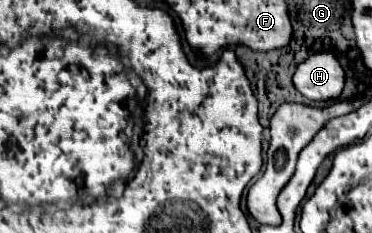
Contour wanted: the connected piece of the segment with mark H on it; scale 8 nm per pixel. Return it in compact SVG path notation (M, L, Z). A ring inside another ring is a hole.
M332 50L314 52L294 72L294 86L312 102L334 100L344 88L344 70Z

